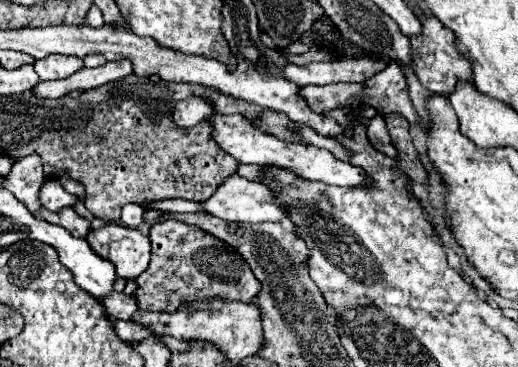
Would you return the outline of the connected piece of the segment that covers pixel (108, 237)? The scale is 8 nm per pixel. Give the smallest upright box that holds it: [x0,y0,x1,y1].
[86,224,150,280]

